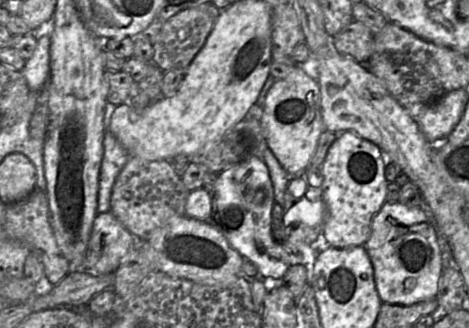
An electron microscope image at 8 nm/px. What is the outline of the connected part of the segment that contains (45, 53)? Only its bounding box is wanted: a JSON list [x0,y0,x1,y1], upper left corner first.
[21,34,50,93]

